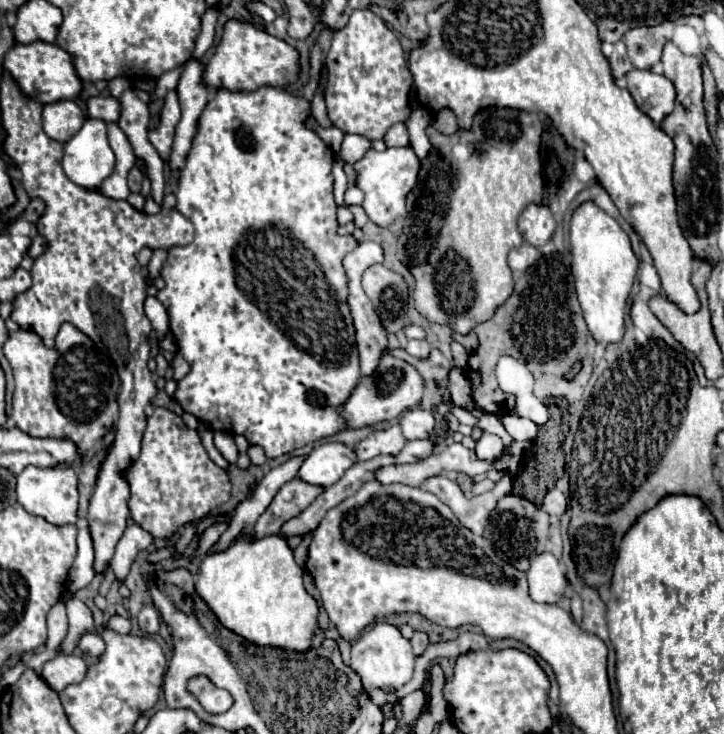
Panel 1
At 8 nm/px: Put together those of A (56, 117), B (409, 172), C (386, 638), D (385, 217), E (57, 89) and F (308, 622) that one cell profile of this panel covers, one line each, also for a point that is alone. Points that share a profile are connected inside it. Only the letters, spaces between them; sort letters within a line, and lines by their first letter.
A
B D
C
E
F

